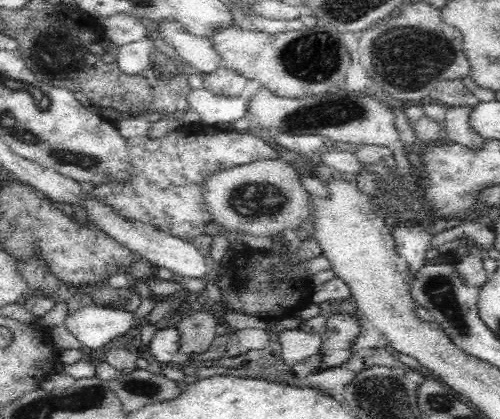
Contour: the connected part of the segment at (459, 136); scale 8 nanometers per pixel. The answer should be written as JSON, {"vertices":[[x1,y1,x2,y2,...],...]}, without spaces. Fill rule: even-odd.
{"vertices":[[456,104,446,107,445,121,446,130,443,136,468,148,478,149,484,138,470,125,470,113,474,106,470,104]]}

